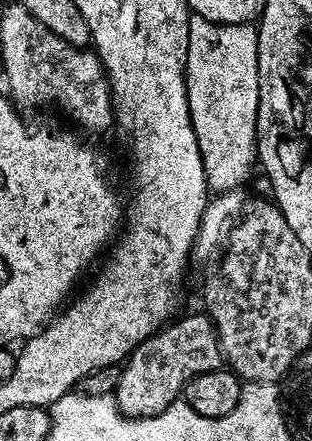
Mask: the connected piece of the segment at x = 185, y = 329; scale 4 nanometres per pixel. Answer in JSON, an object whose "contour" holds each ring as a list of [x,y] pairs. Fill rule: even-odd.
{"contour":[[[201,311],[191,314],[190,317],[180,317],[136,345],[132,353],[125,358],[115,394],[117,410],[122,415],[159,415],[179,400],[185,392],[185,385],[192,377],[222,368],[221,344],[213,320]]]}

